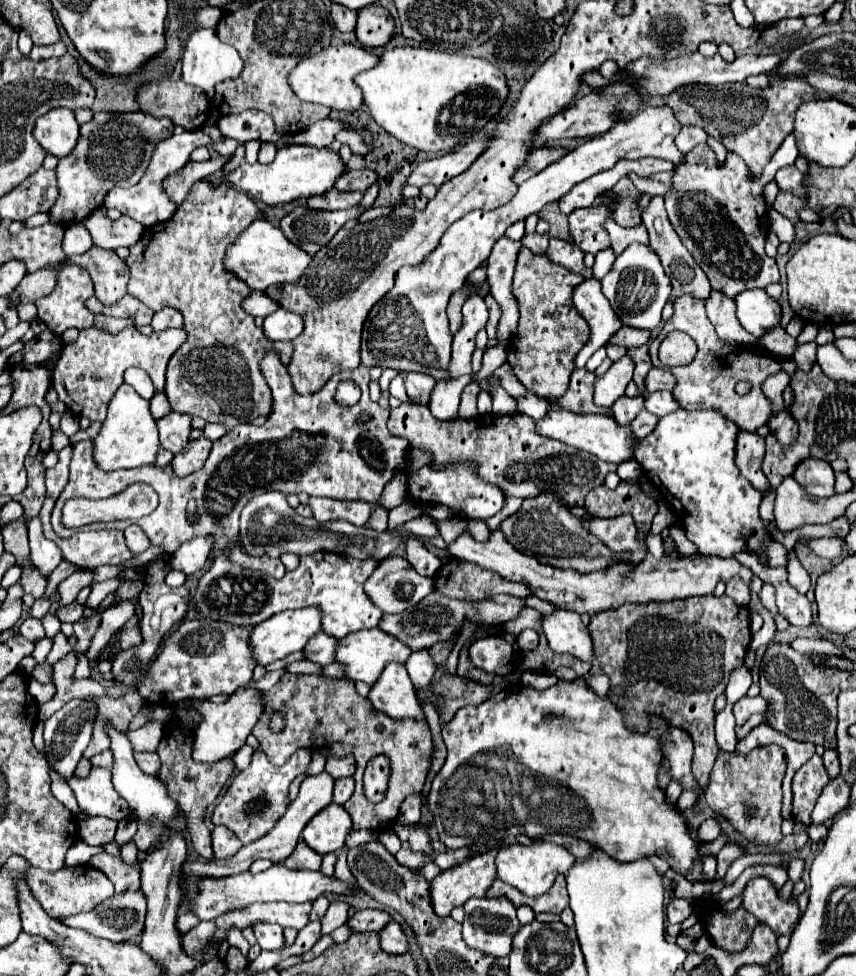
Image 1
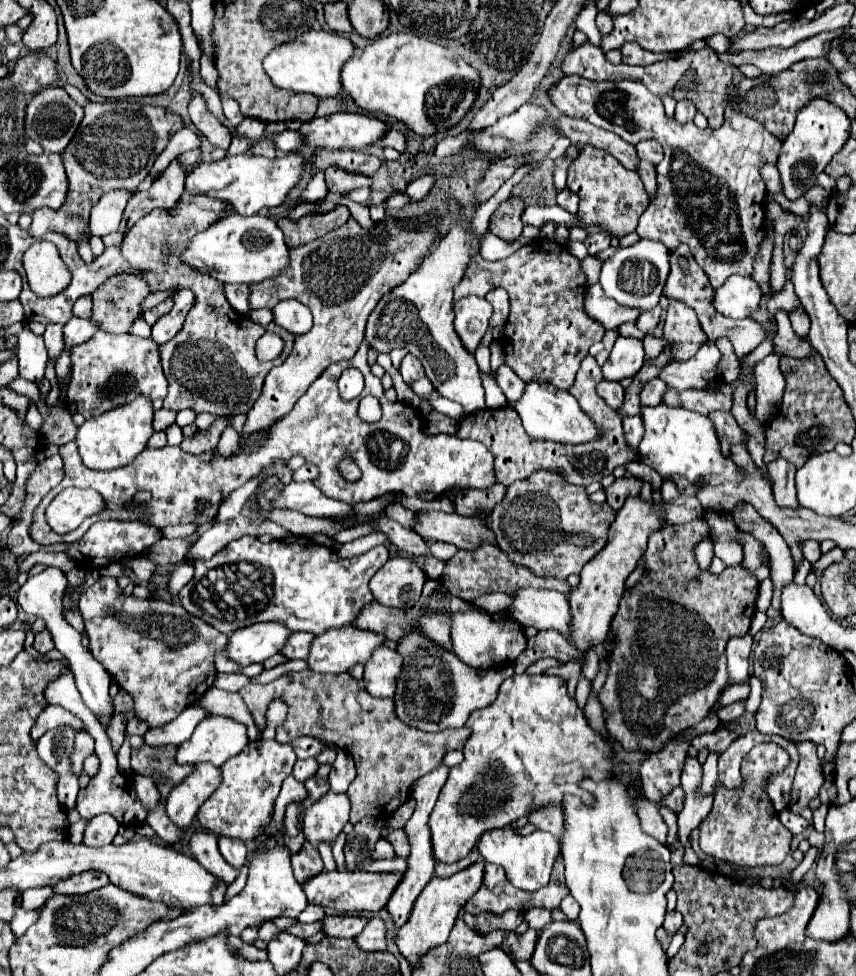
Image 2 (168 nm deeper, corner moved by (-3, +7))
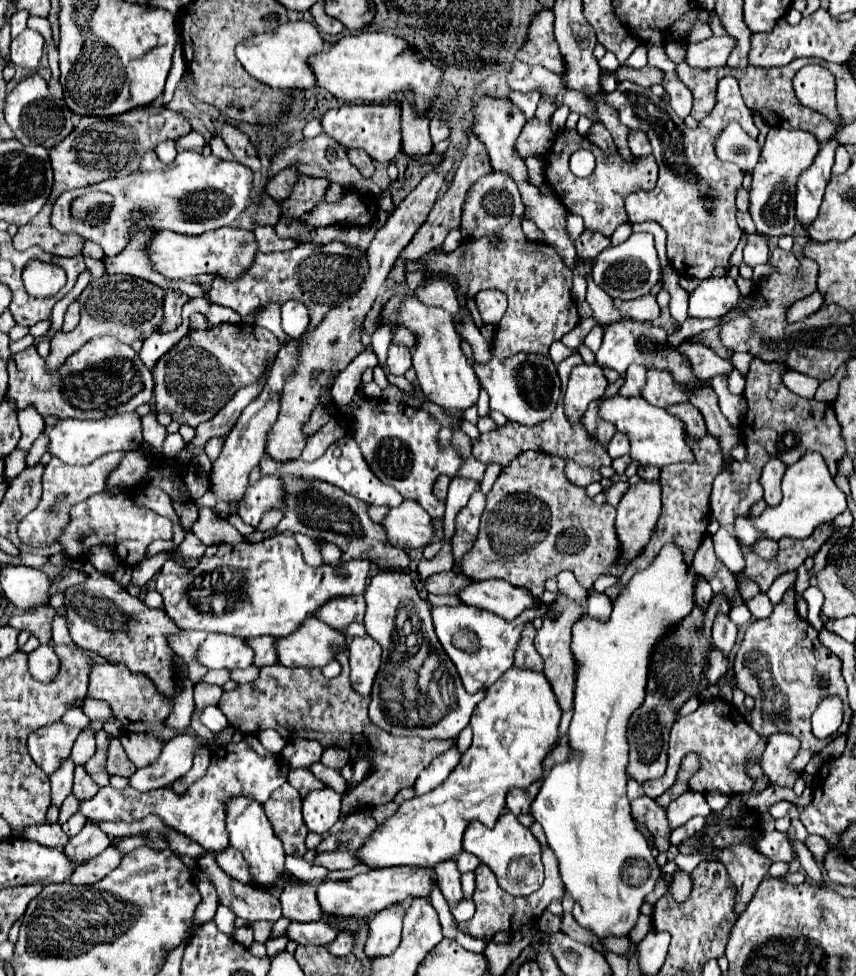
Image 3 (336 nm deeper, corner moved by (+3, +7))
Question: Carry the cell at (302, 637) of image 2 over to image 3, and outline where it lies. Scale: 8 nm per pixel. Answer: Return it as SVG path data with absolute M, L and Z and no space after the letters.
M257 636L247 640L249 646L255 650L255 666L271 666L277 664L279 658L275 656L275 640L273 636Z

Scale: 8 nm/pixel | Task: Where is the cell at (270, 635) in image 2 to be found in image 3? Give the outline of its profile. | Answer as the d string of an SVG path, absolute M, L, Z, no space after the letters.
M209 634L199 648L199 660L209 670L213 668L247 668L253 662L253 652L247 648L247 640L227 634Z

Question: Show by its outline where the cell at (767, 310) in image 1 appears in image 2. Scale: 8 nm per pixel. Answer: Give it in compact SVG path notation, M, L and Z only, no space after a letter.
M729 276L713 294L713 306L719 314L735 320L747 318L761 304L761 290L755 280L743 276Z

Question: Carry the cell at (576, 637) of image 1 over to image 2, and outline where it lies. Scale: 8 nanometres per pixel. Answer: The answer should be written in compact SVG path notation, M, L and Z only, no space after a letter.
M521 588L511 596L507 614L515 622L537 630L557 628L563 636L567 636L569 630L569 602L567 596L557 590Z

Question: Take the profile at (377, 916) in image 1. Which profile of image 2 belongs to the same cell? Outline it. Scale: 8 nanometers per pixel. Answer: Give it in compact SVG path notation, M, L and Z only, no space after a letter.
M325 916L321 922L321 932L331 938L355 938L367 920L361 916Z

